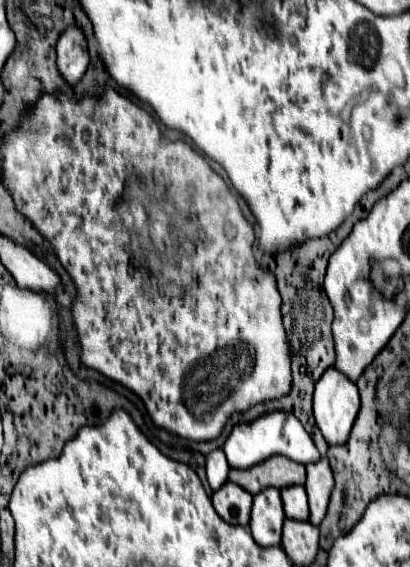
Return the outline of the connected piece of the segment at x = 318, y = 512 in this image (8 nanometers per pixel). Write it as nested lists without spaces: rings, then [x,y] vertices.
[[[327,457],[319,459],[317,463],[309,463],[305,467],[307,467],[305,491],[309,499],[309,523],[319,525],[327,513],[329,495],[333,491],[335,481],[333,481],[333,473],[331,473]]]

